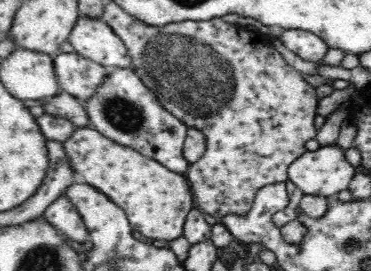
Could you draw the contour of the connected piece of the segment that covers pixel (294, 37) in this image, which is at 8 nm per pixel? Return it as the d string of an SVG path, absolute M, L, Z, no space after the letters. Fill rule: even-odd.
M285 30L279 34L282 44L305 61L321 62L332 48L323 39L307 31Z

